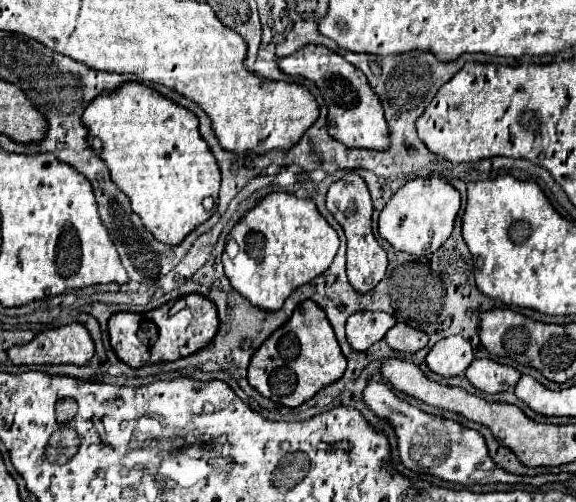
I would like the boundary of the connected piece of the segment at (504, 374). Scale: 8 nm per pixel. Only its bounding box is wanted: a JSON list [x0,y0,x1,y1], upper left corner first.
[465,360,521,394]

